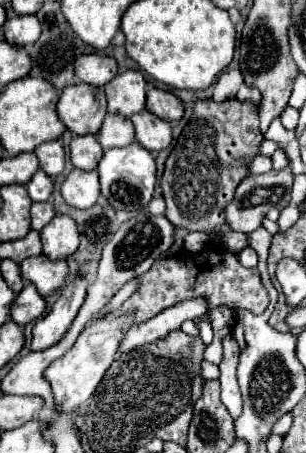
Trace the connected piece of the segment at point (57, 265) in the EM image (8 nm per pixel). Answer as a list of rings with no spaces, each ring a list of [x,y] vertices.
[[[47,255],[29,257],[21,263],[23,279],[33,283],[43,297],[61,289],[65,285],[67,273],[69,273],[69,269],[67,269],[65,259],[51,261]]]

